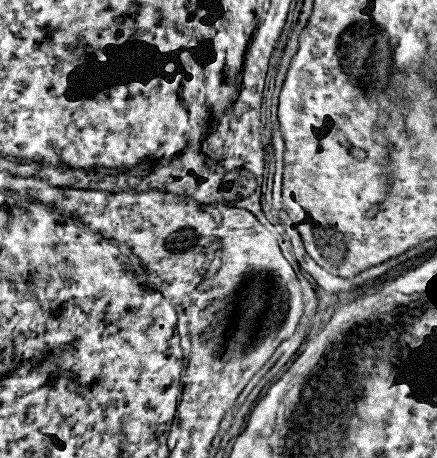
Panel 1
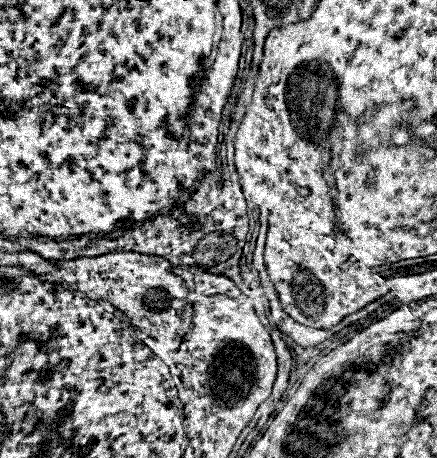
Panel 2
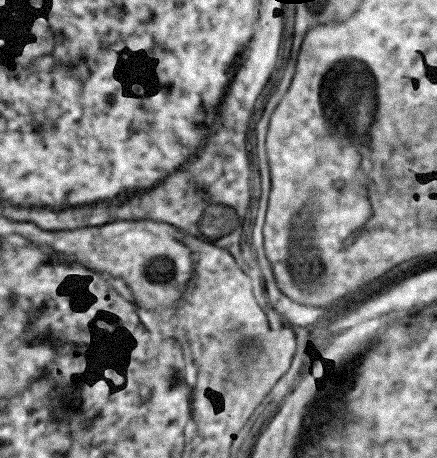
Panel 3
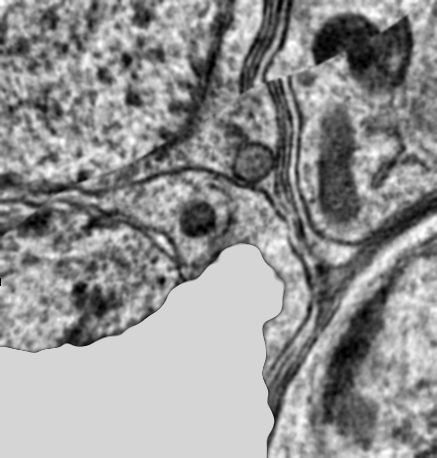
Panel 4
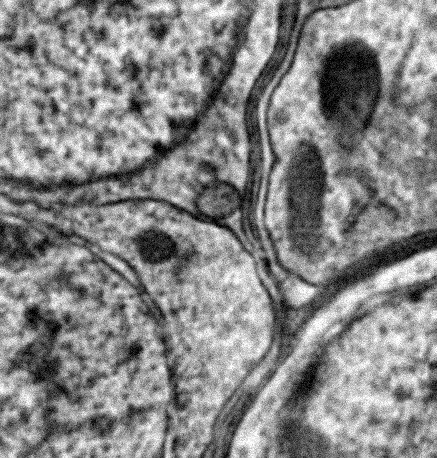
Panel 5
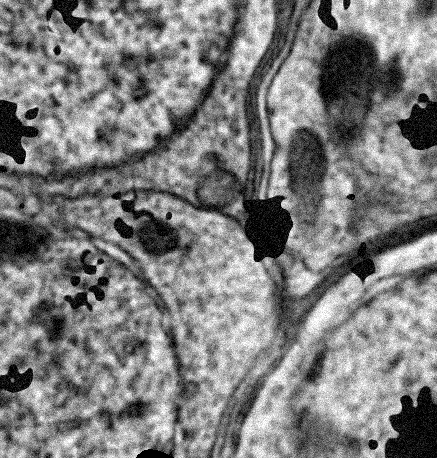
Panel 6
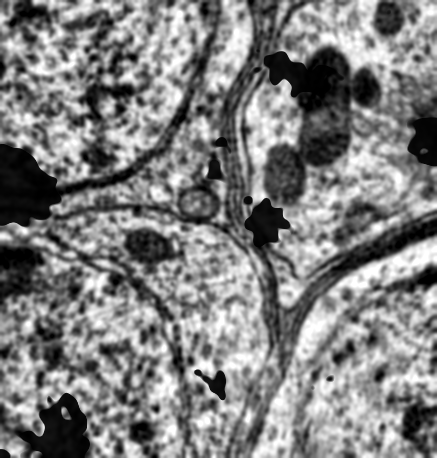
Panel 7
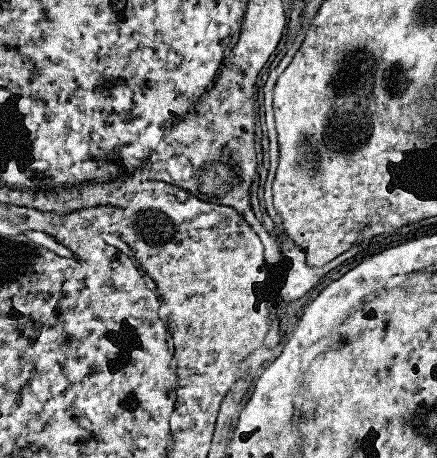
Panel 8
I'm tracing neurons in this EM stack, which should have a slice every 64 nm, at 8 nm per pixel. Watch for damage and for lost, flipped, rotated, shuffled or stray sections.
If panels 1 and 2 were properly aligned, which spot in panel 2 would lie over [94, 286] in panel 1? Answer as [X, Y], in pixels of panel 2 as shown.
[84, 346]

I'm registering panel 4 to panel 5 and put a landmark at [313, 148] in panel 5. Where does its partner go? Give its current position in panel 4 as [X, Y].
[341, 107]

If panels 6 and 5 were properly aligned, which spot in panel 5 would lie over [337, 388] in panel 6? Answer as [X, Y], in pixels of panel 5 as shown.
[329, 401]

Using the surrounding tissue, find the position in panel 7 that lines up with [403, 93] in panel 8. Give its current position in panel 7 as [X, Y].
[373, 100]

